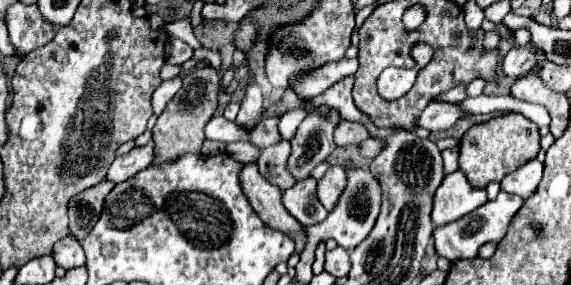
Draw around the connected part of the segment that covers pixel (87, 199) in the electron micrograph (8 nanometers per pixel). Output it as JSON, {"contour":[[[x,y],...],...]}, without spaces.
{"contour":[[[103,179],[99,185],[95,185],[95,187],[87,189],[85,193],[71,199],[69,227],[71,227],[71,235],[77,241],[83,241],[83,237],[87,237],[87,233],[91,233],[91,229],[95,227],[95,221],[99,219],[99,213],[103,209],[103,201],[113,187],[115,185],[111,181]]]}

